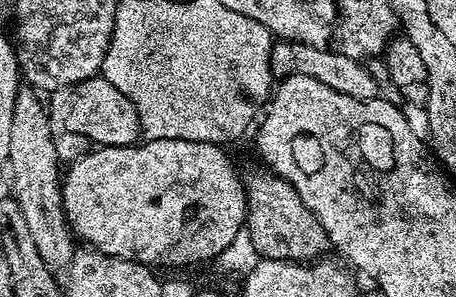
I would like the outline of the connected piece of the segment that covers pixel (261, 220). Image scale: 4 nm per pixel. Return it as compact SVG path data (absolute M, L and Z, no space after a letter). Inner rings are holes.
M262 169L246 176L247 217L245 228L253 239L253 245L260 257L264 259L281 259L288 263L311 261L323 250L328 250L327 234L317 221L317 217L301 201L297 189L284 179L278 178L274 171Z

